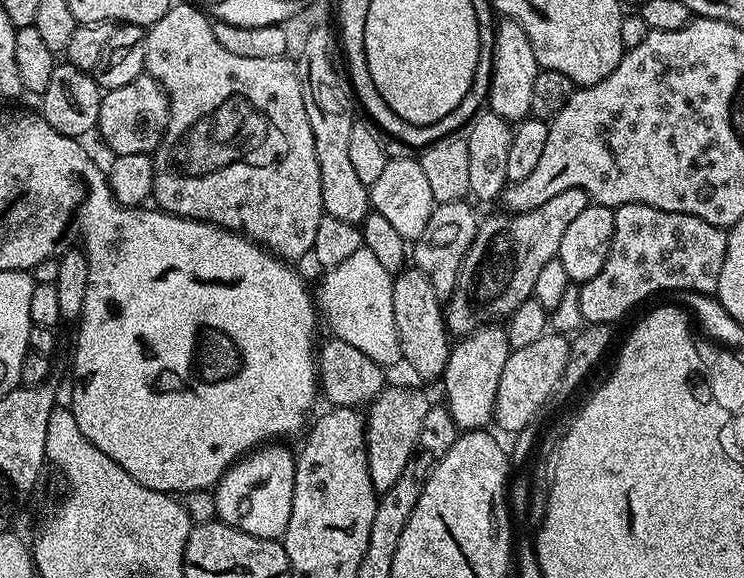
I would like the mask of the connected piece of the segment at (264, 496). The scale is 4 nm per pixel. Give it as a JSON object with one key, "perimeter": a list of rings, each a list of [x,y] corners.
{"perimeter":[[[269,442],[254,448],[224,471],[224,476],[216,483],[214,495],[216,495],[215,515],[225,524],[234,526],[246,534],[254,534],[258,538],[280,540],[283,537],[286,526],[290,522],[290,510],[294,502],[294,470],[296,469],[293,449],[288,449],[284,444],[287,443]]]}

